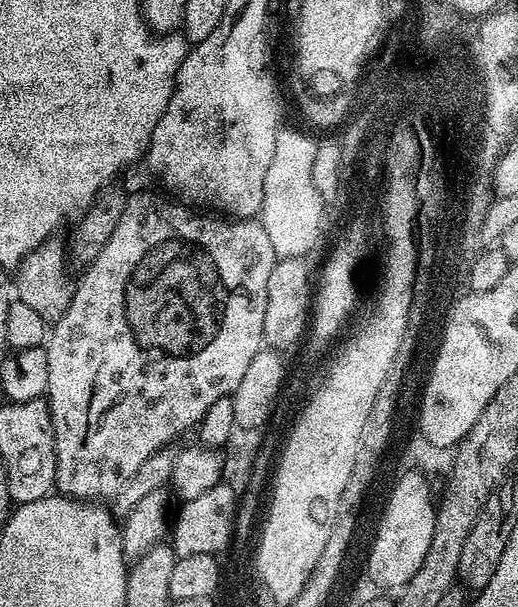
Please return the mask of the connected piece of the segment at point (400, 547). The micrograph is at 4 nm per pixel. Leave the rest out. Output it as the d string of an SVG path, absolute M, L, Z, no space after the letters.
M406 475L394 491L370 561L370 573L384 591L404 587L405 580L422 567L435 532L435 513L436 507L428 507L424 481L418 475Z

